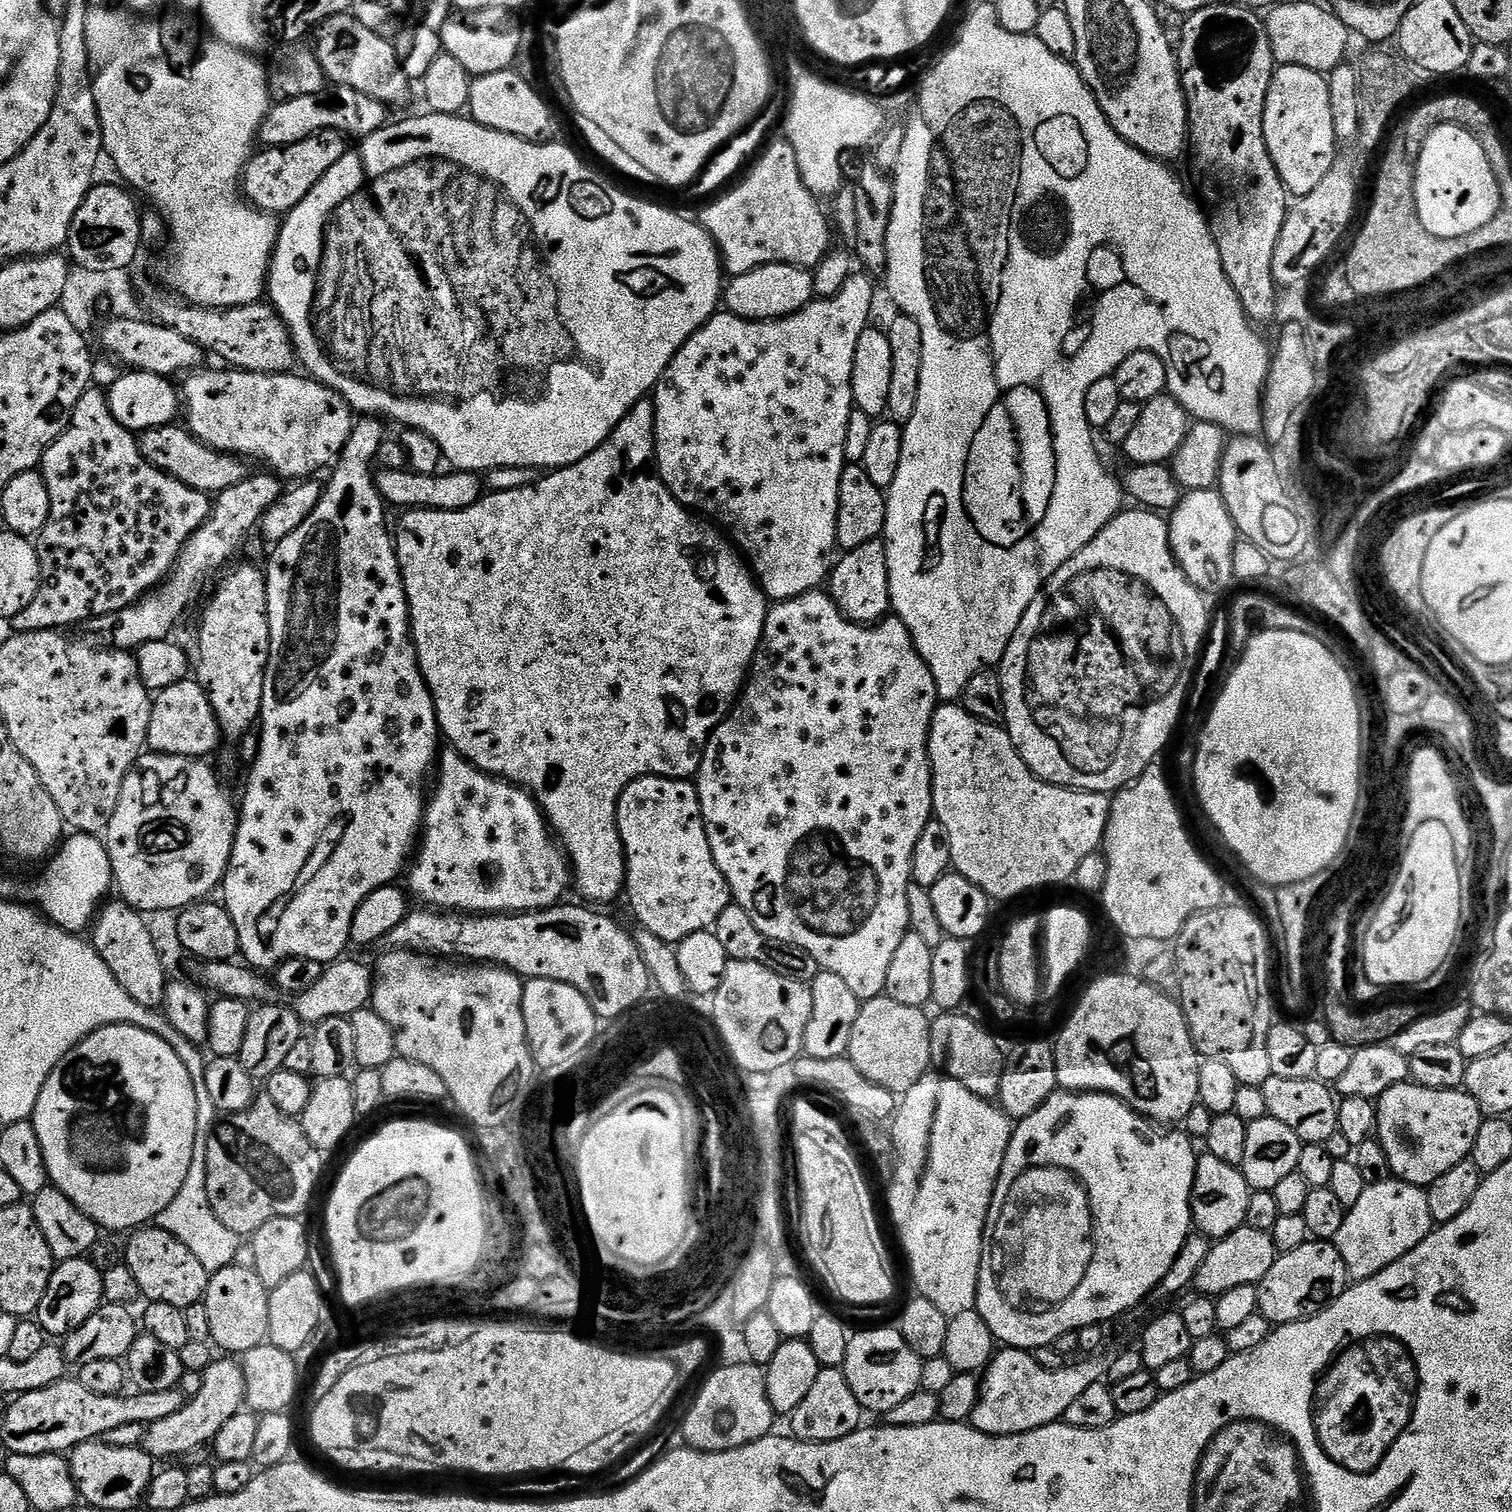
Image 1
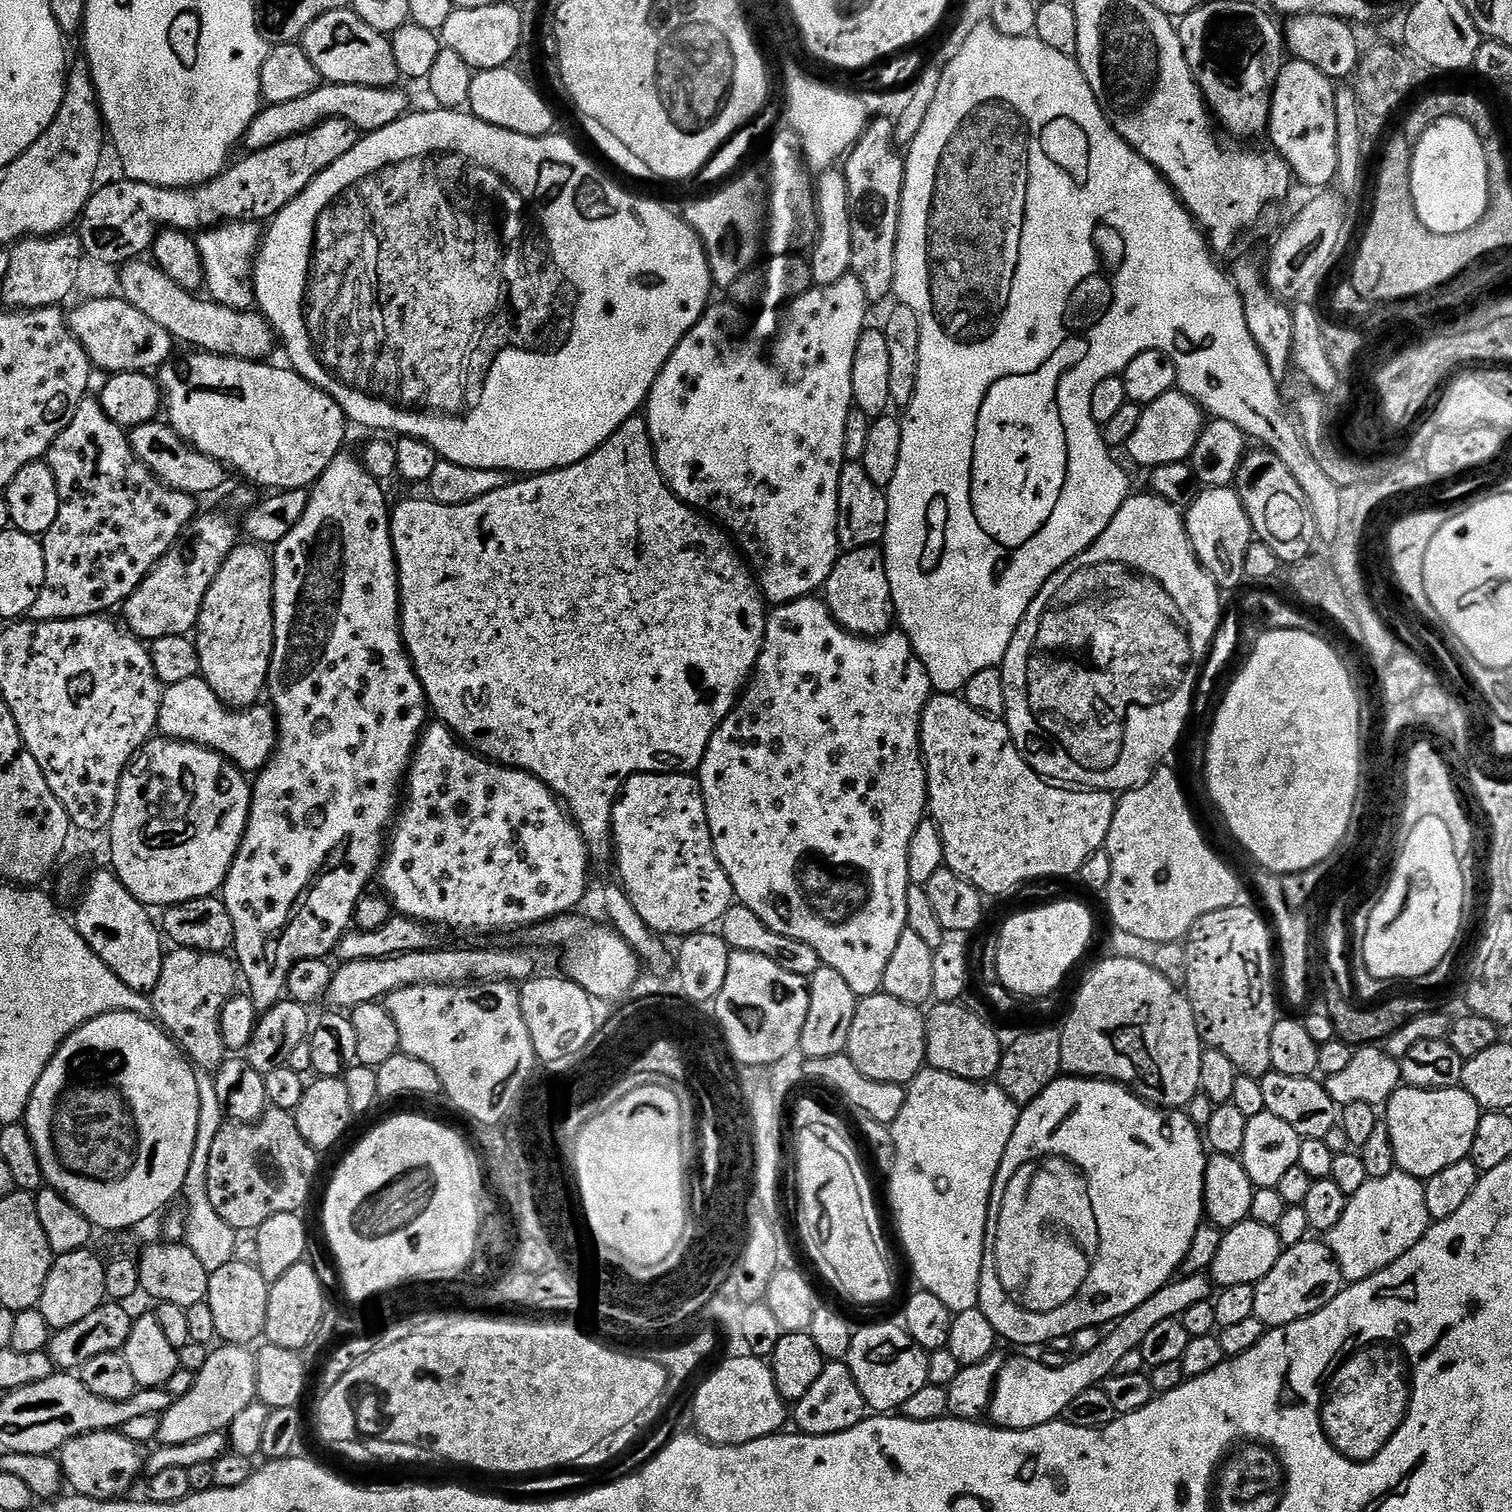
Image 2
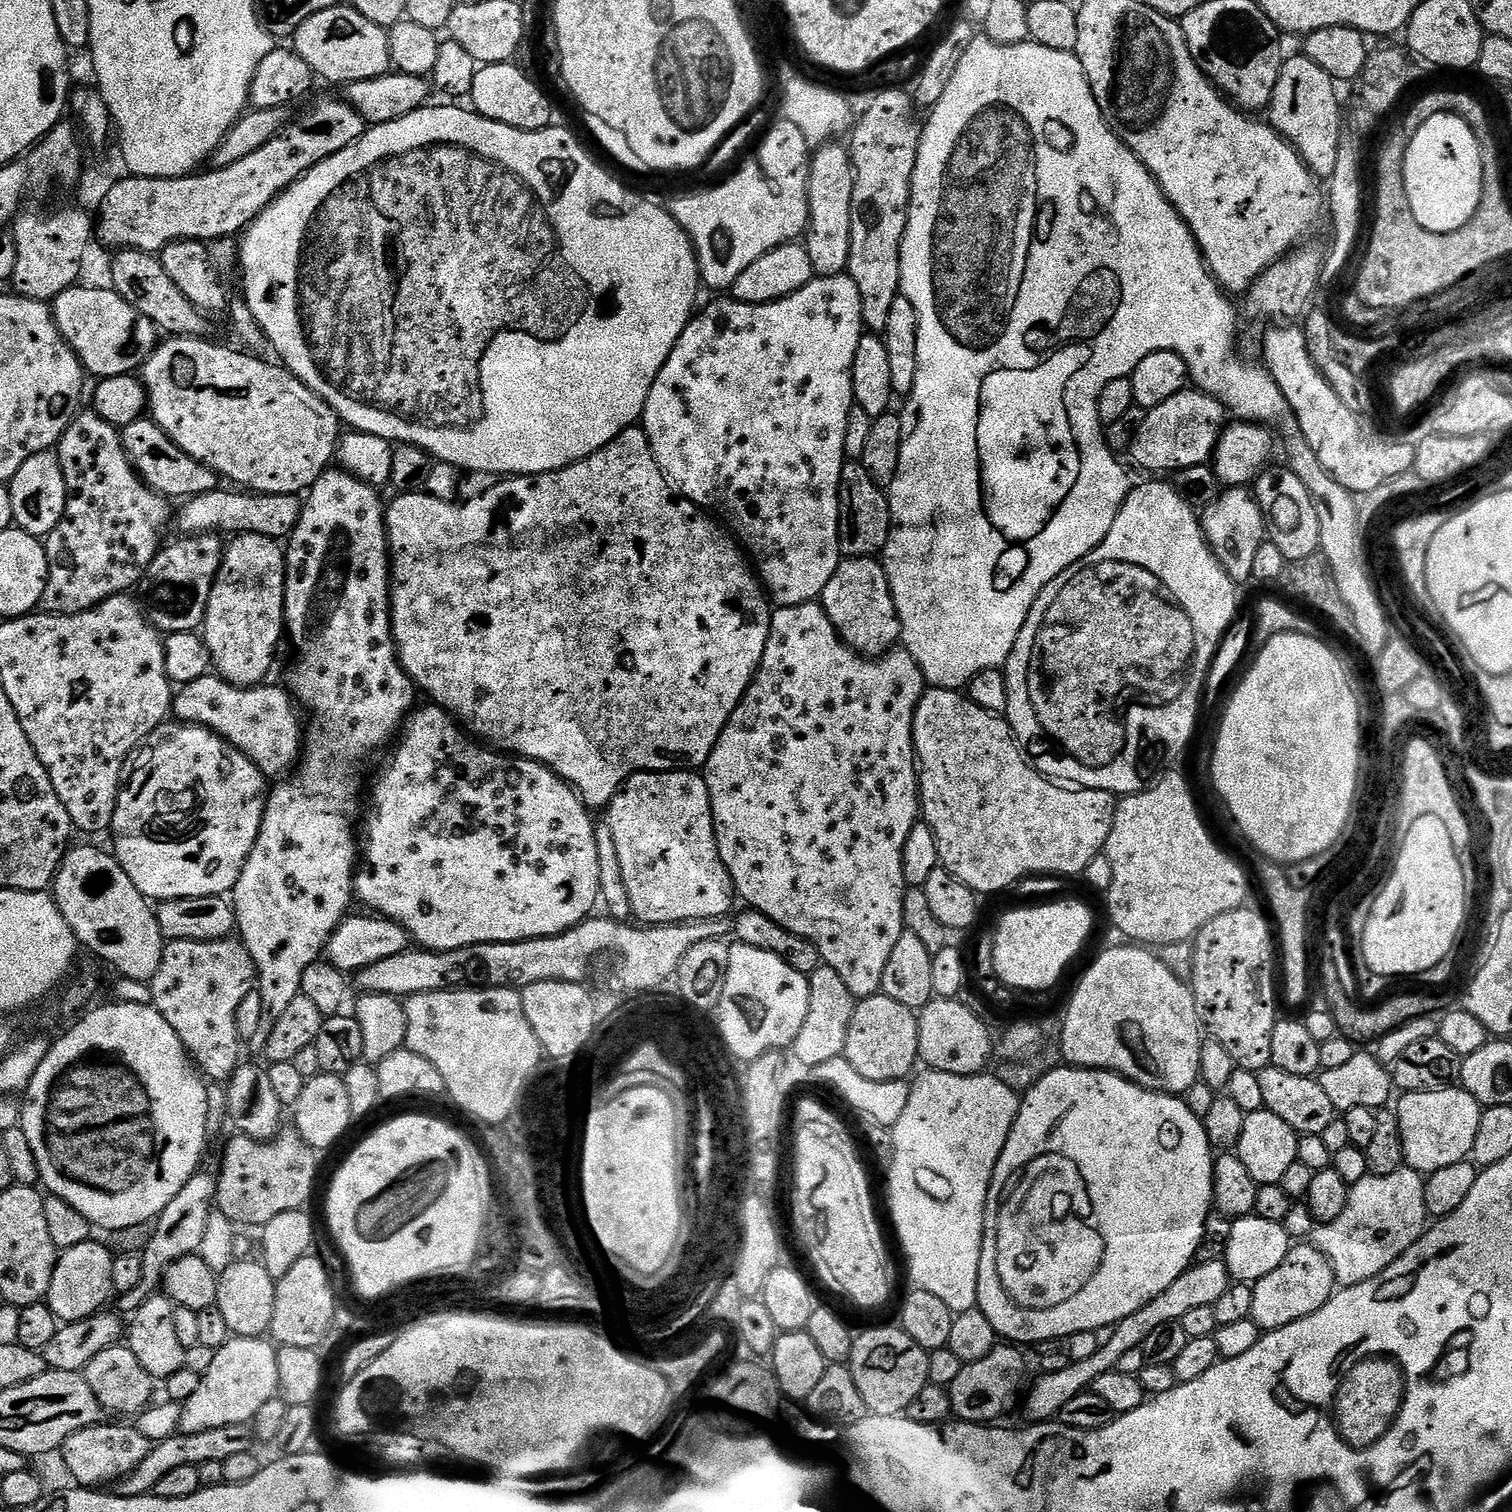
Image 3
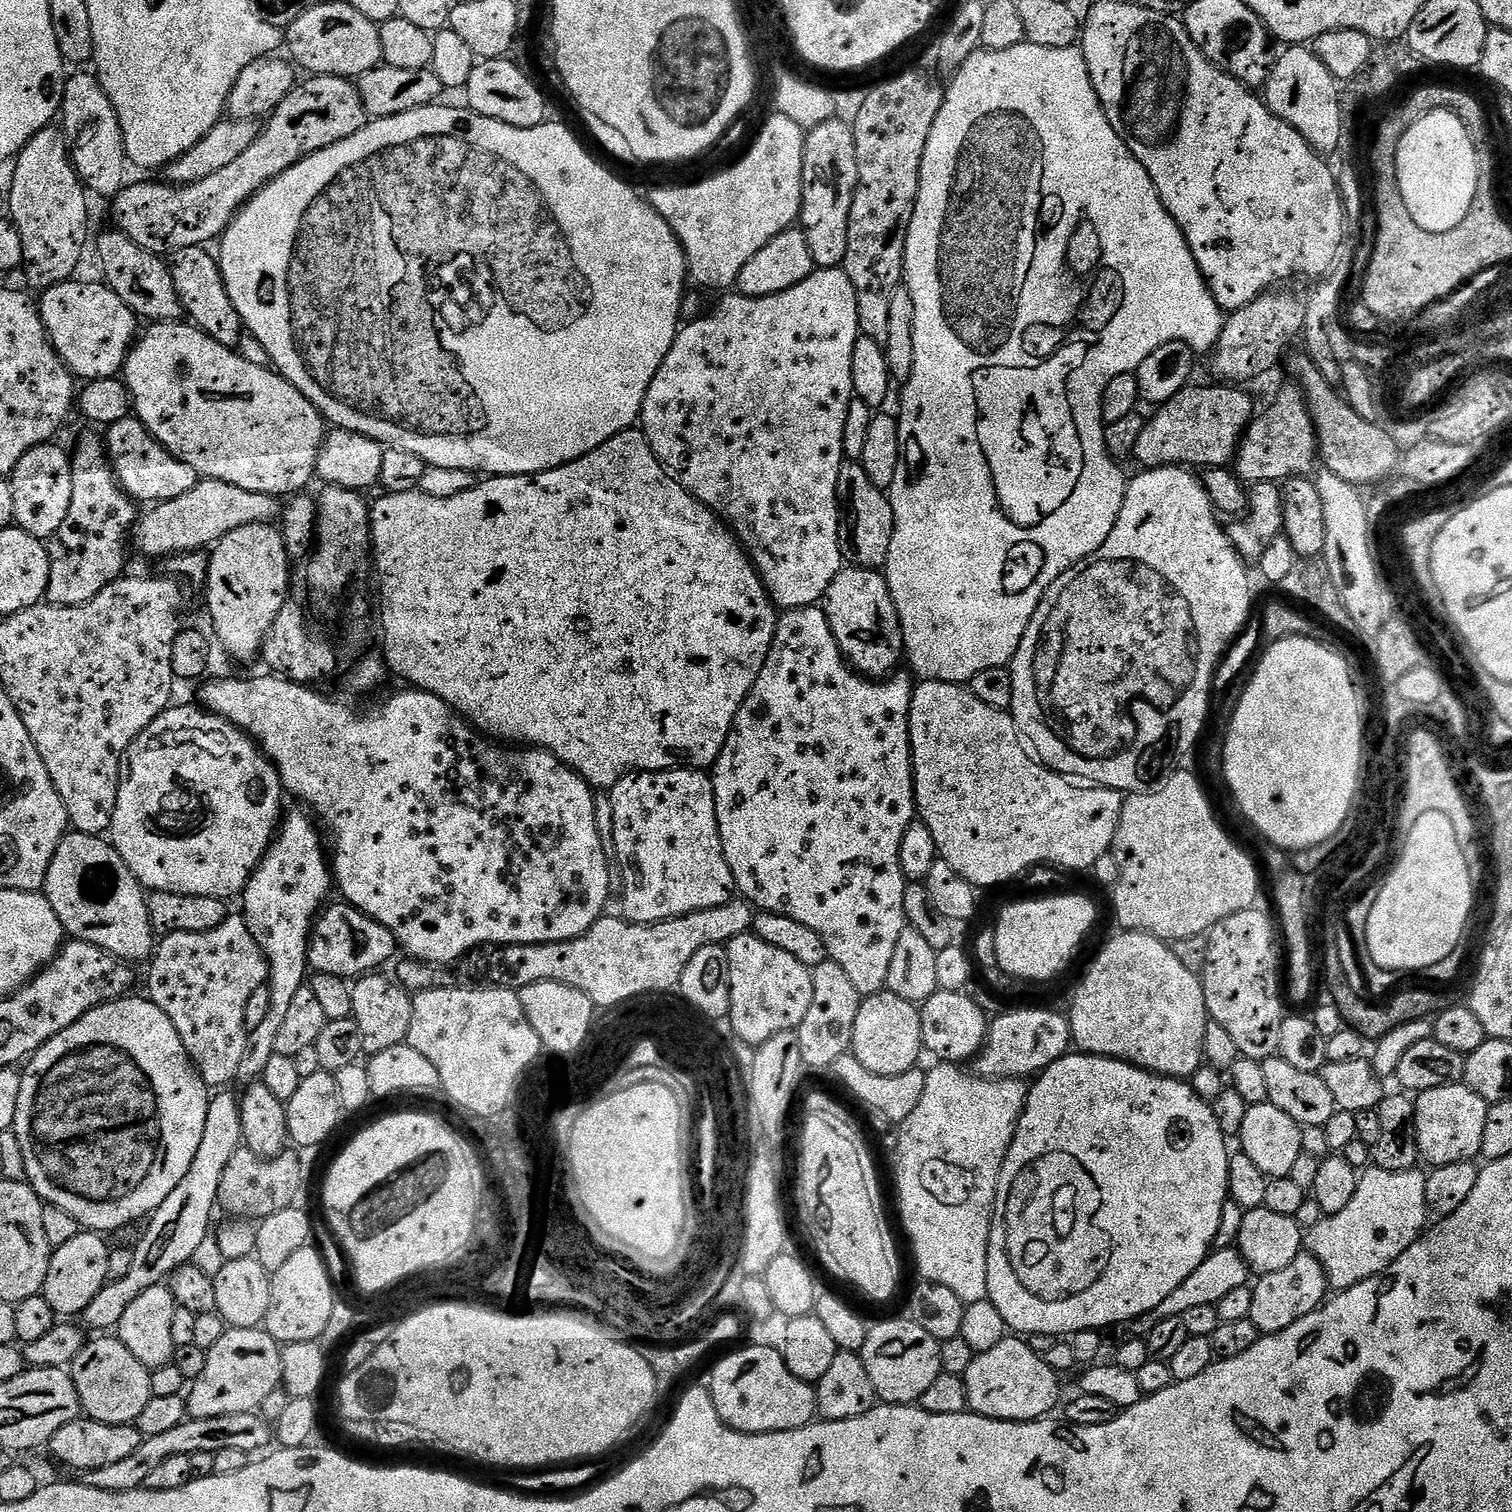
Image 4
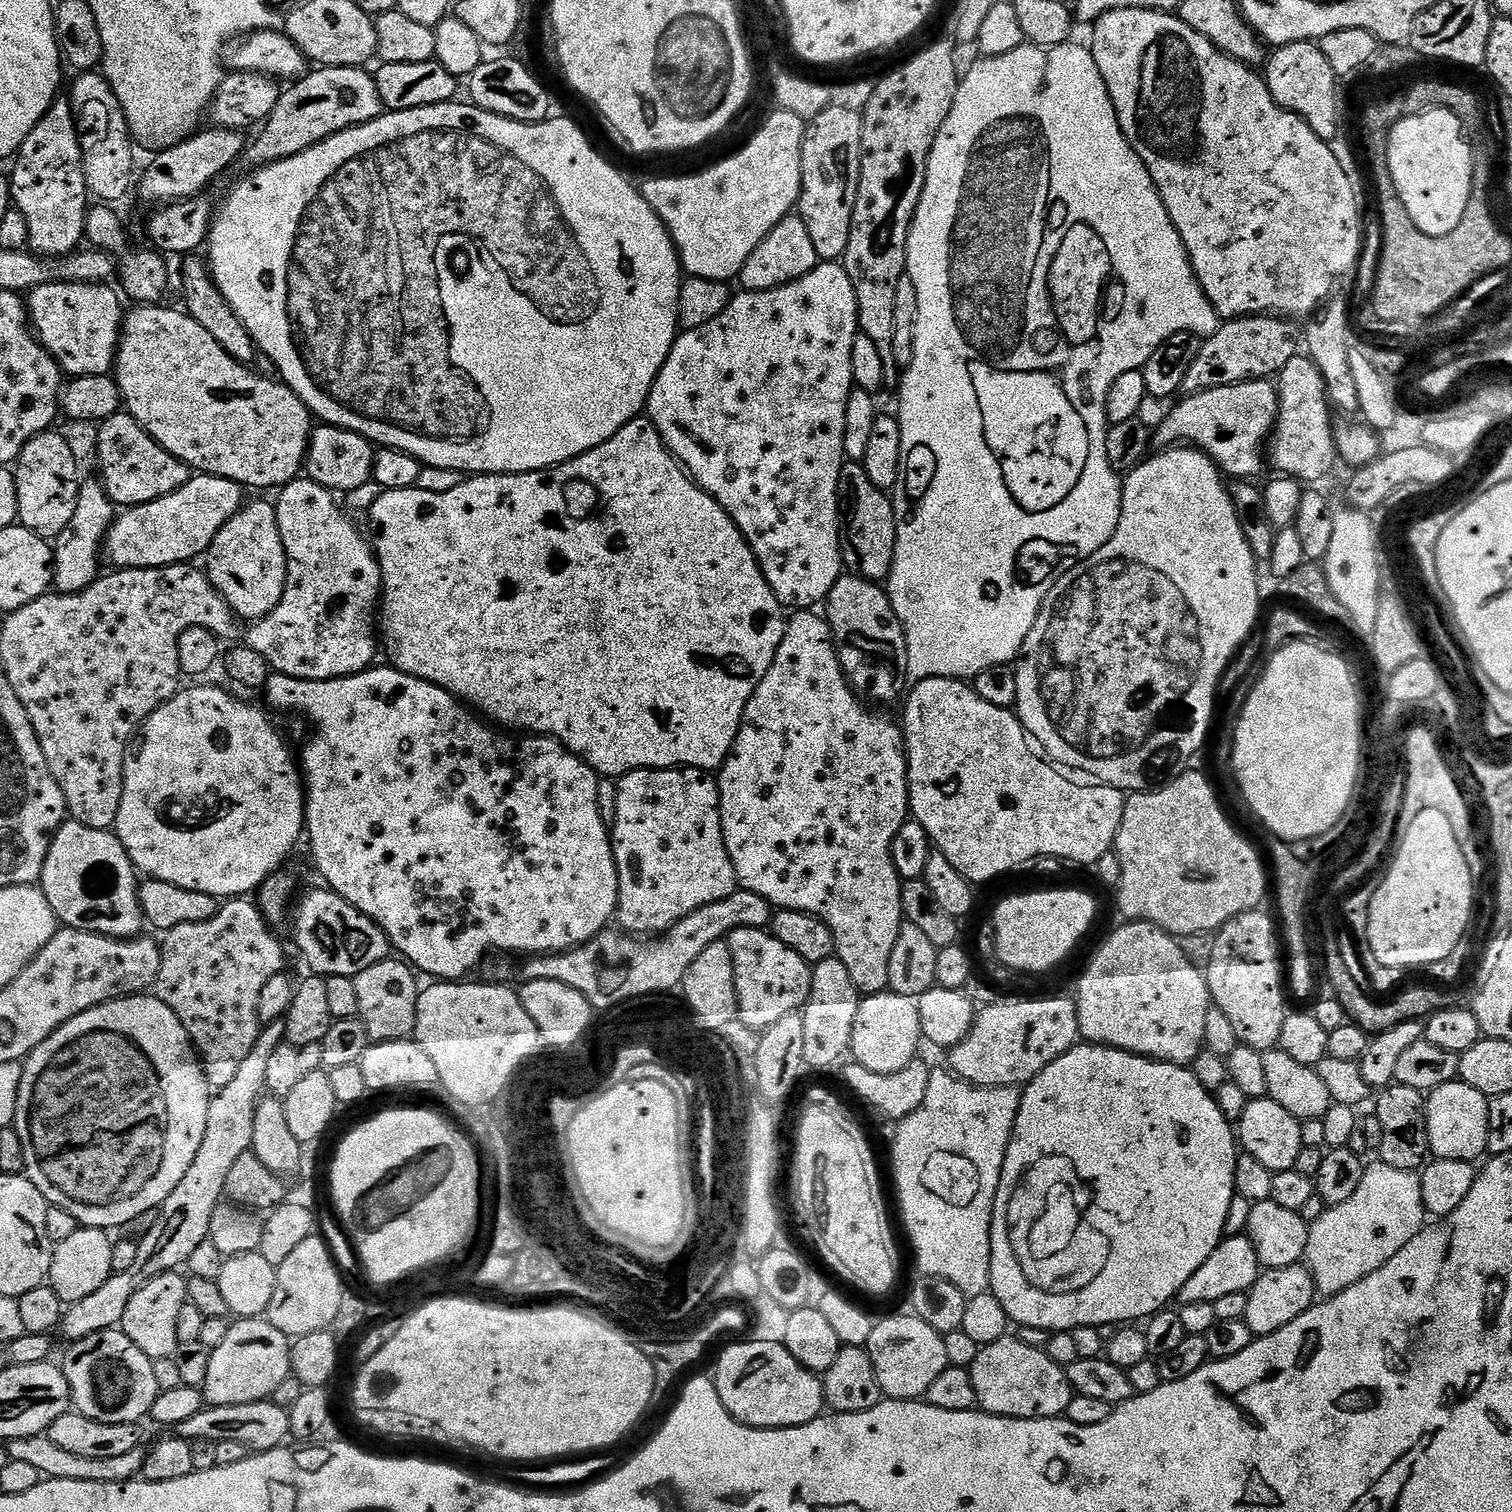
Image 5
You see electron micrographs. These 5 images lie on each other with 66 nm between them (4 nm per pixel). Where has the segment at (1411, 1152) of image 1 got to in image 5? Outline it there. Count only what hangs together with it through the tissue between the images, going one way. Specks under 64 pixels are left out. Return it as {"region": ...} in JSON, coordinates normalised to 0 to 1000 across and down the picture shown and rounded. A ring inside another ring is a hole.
{"region":[[[964,713],[962,714],[960,714],[958,717],[954,717],[954,718],[951,718],[947,722],[944,723],[943,725],[943,747],[944,748],[944,761],[945,763],[949,767],[951,767],[972,767],[974,769],[978,768],[978,765],[980,765],[983,763],[984,759],[983,758],[983,747],[984,747],[984,728],[985,726],[981,725],[978,721],[975,721],[975,718],[972,718],[972,717],[969,717],[968,714]]]}

